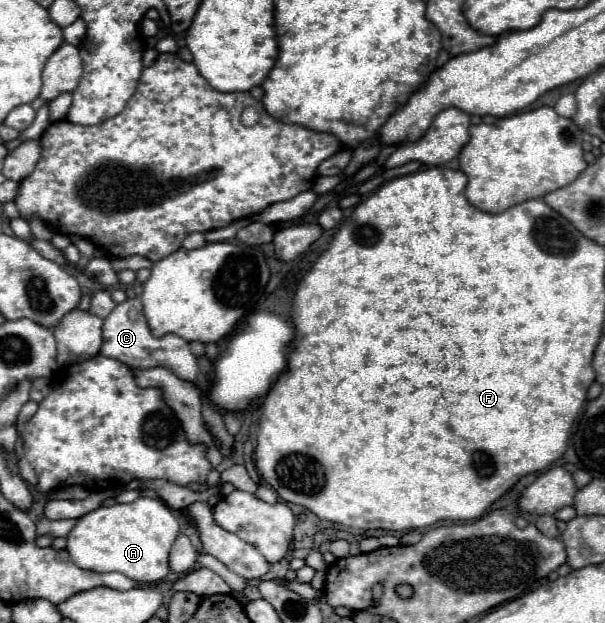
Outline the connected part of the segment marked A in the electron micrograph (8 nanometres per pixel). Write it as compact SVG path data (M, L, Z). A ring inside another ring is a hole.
M141 496L131 504L101 506L79 518L73 530L67 534L67 552L83 570L121 572L135 582L149 584L169 574L167 556L179 532L179 518L167 504Z

